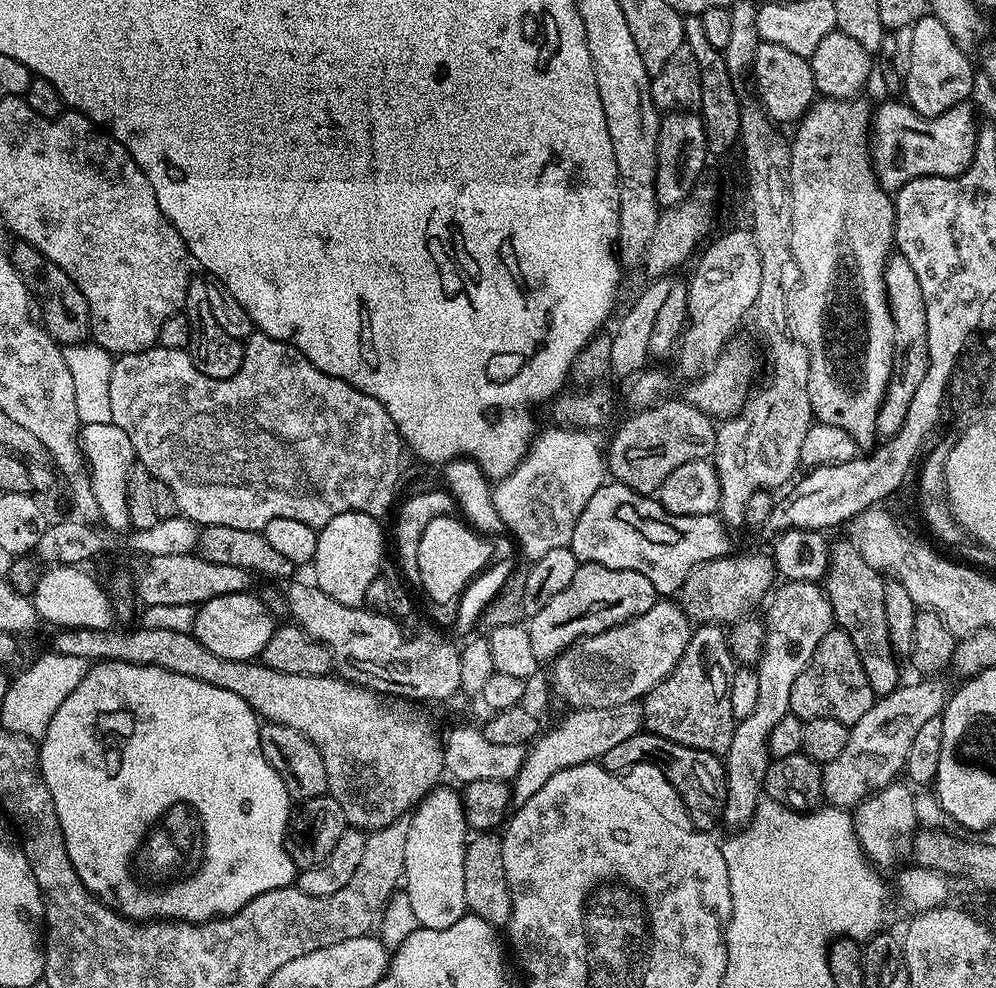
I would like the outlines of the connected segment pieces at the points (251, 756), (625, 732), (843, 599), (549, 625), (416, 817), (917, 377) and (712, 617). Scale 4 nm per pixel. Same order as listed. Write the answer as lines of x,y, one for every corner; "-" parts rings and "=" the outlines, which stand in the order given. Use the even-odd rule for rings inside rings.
101,660
93,663
82,682
74,686
70,698
66,698
66,702
58,706
58,714
50,718
50,726
38,744
41,776
50,790
50,798
54,798
56,808
60,810
67,833
66,847
72,853
74,869
90,886
90,890
117,903
121,913
131,912
134,917
148,914
144,912
150,911
181,912
185,921
203,922
217,919
219,916
231,916
258,894
275,888
289,887
298,875
297,866
290,858
285,843
288,835
290,797
282,778
276,773
274,766
266,762
266,754
262,754
261,727
261,721
250,705
230,690
222,690
218,686
207,684
198,678
190,678
181,672
171,672
157,664
131,664
122,660
-
167,812
188,816
188,824
173,830
172,853
164,860
169,874
180,877
168,881
164,872
132,872
132,863
135,862
136,855
143,850
144,839
155,830
156,824
163,822
=
636,702
622,706
573,709
569,713
554,728
539,735
525,751
522,768
510,784
515,805
525,804
558,770
603,759
611,747
630,738
643,727
643,707
=
866,562
856,564
856,568
848,568
848,564
836,564
836,568
833,568
829,564
822,584
831,603
833,621
854,642
855,649
858,650
859,657
862,659
862,668
866,671
866,678
870,681
871,690
877,697
892,693
895,688
899,687
901,681
899,680
900,672
896,662
898,658
890,642
889,626
886,621
884,582
885,577
881,571
872,568
=
581,563
566,590
546,602
542,610
531,613
527,621
531,649
540,662
552,662
564,651
587,636
597,636
636,616
646,614
654,606
658,593
650,586
650,578
634,570
614,570
601,564
=
437,786
417,804
410,818
406,838
404,891
418,924
426,929
442,930
467,913
465,906
465,850
468,827
461,795
=
899,254
889,256
888,265
884,271
884,281
886,282
888,305
894,322
895,342
893,347
899,355
900,353
904,355
905,362
902,368
904,384
899,384
899,382
889,384
876,419
877,433
881,437
887,438
896,434
906,420
910,399
914,396
918,383
921,382
923,365
928,363
928,347
926,346
926,310
922,302
922,286
918,286
918,274
914,274
910,262
906,262
906,258
=
764,555
765,557
734,556
717,556
714,560
706,560
698,566
694,566
694,570
690,570
690,574
686,574
678,591
678,603
693,625
731,625
733,622
747,617
751,613
748,611
760,599
763,601
769,595
770,589
773,587
773,561
767,555

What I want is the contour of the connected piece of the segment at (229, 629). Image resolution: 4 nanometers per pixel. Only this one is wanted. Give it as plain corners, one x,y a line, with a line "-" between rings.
251,591
222,594
199,605
191,629
197,642
206,646
206,650
210,650
215,656
227,660
255,661
266,646
266,642
270,642
274,623
272,624
272,616
268,613
267,606
258,597
252,595

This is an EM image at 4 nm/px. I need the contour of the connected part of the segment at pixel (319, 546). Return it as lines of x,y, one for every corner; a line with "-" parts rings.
343,512
330,518
330,522
326,522
326,526
317,531
316,553
310,568
311,571
316,571
316,577
314,577
316,587
330,594
334,602
342,602
342,606
351,608
361,607
364,604
366,589
370,586
370,582
374,582
374,578
381,575
382,565
380,566
380,563
384,560
384,532
380,529
380,523
377,517
365,512

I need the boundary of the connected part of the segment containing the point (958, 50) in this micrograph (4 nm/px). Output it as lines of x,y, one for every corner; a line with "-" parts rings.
925,14
912,25
907,36
906,50
911,59
910,70
903,76
902,92
906,97
906,103
919,116
926,117
937,116
965,103
976,84
976,76
972,73
971,62
968,61
969,53
957,44
950,30
946,30
946,26
942,26
942,22
938,22
936,16

